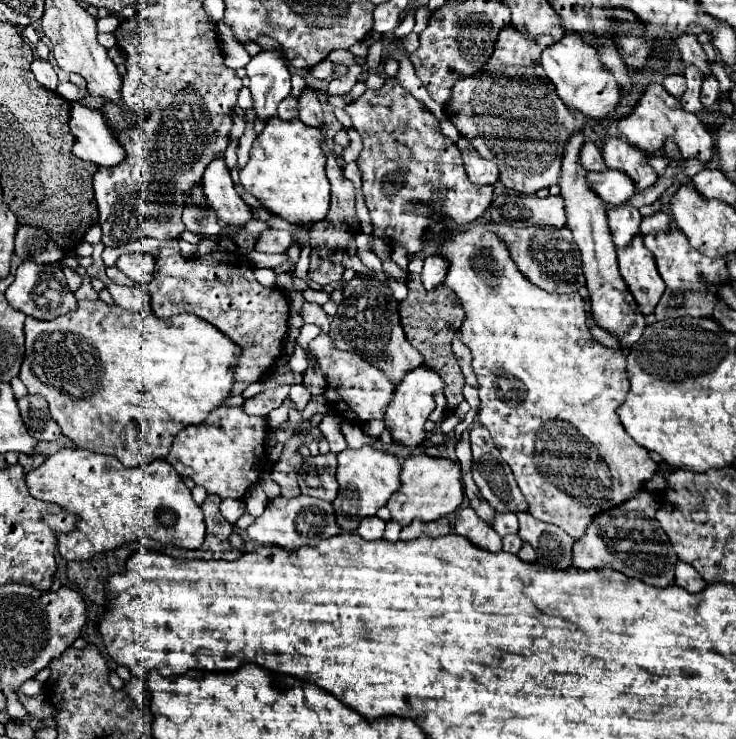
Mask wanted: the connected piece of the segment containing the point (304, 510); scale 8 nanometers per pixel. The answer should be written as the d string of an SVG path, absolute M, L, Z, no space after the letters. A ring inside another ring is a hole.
M299 495L295 499L283 499L283 497L271 499L269 505L265 507L265 513L261 517L257 517L257 521L251 527L247 527L247 535L253 541L265 543L265 545L279 545L289 551L299 549L303 545L309 545L309 547L317 545L321 539L333 537L339 531L341 529L335 519L333 505L329 501L305 497L305 495Z

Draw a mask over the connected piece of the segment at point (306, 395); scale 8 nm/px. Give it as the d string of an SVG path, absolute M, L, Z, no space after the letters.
M294 384L290 386L289 398L294 401L299 411L303 411L311 398L311 393L302 384Z

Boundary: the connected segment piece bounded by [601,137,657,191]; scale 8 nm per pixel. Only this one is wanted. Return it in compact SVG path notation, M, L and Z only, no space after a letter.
M605 137L601 153L607 167L627 173L639 191L657 181L657 173L649 165L649 155L643 149L623 141L621 137Z

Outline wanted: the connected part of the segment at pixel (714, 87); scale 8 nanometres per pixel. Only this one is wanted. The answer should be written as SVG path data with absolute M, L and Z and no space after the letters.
M705 75L703 87L701 87L701 103L705 107L711 107L711 105L715 105L717 97L719 97L719 83L717 83L715 75Z

